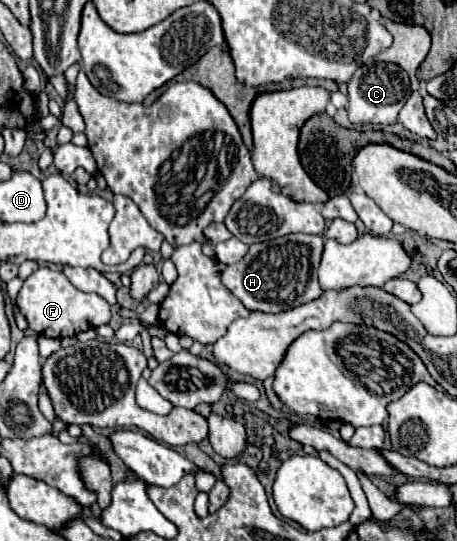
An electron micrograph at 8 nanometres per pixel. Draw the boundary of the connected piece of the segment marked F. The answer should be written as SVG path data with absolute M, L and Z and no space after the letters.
M41 265L25 279L17 295L17 307L27 319L29 329L39 335L43 333L45 337L73 337L81 331L95 329L111 321L111 307L103 297L75 289L61 271L53 271L47 265Z

